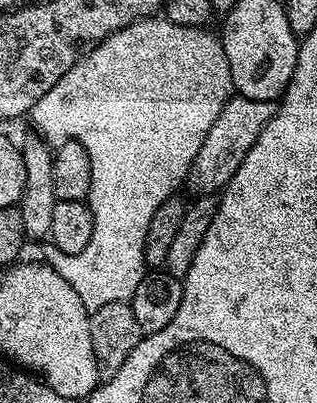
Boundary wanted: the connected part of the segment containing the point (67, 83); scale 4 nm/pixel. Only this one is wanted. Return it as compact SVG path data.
M137 20L131 26L108 36L79 62L75 62L75 66L71 66L71 70L67 70L67 74L63 74L63 78L59 78L59 82L55 82L55 86L51 86L51 90L47 90L47 94L43 94L43 98L39 98L39 102L35 102L33 107L31 119L37 127L38 134L41 135L38 137L44 143L56 146L68 140L77 140L83 146L83 150L87 150L87 158L91 158L91 190L87 201L95 222L95 227L91 230L91 242L87 242L87 246L83 246L79 254L54 251L51 257L53 267L59 274L63 274L63 278L67 278L67 282L71 282L75 294L79 294L79 299L83 301L83 306L90 314L99 310L99 306L107 306L111 302L132 301L135 290L139 290L139 282L143 282L147 274L145 239L151 214L155 214L155 210L163 206L165 199L178 191L177 187L180 184L182 187L186 183L191 166L195 162L195 154L199 154L199 146L203 146L203 138L207 138L207 130L215 126L215 118L219 117L224 104L234 95L231 70L225 72L225 68L201 68L201 64L197 64L197 60L201 60L197 52L205 52L205 44L193 44L193 40L201 40L201 36L193 36L193 28L177 25L177 44L173 44L173 52L177 52L177 56L173 56L173 68L153 68L153 24L142 24Z

